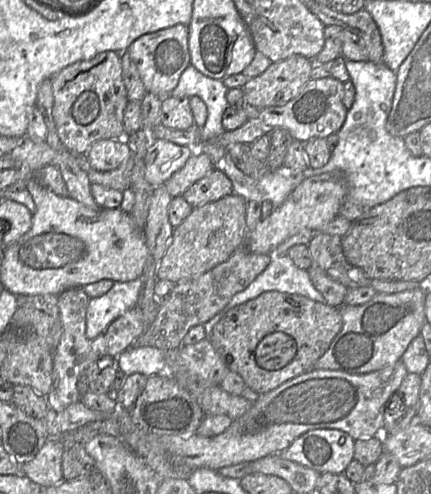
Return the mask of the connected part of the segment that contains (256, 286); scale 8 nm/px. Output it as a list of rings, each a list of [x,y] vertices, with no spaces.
[[[303,230],[304,234],[301,236],[292,236],[288,238],[287,242],[280,243],[271,255],[271,260],[268,266],[242,291],[236,293],[229,303],[215,316],[213,316],[209,321],[203,324],[205,331],[209,337],[214,325],[233,307],[245,303],[251,299],[256,298],[260,294],[266,291],[279,291],[284,293],[299,294],[305,296],[311,300],[317,302],[325,302],[323,295],[315,288],[312,284],[309,273],[305,269],[301,269],[292,261],[290,256],[287,254],[289,249],[297,244],[308,245],[311,238],[313,237],[314,231]]]

